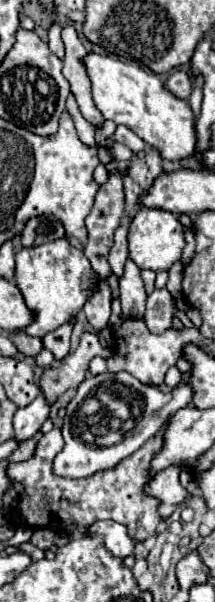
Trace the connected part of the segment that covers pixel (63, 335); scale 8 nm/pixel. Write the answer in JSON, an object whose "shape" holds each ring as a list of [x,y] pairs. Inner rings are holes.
{"shape":[[[72,322],[70,324],[64,324],[52,332],[48,332],[44,338],[42,338],[42,344],[46,350],[50,350],[54,354],[54,362],[62,360],[68,350],[70,350],[70,334],[72,334]]]}

